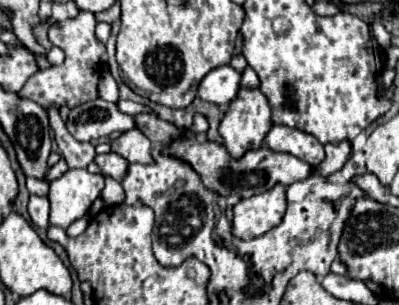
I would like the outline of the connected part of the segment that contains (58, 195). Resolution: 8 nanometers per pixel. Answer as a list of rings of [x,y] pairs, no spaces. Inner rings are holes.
[[[68,170],[64,176],[50,182],[50,194],[48,194],[50,224],[60,226],[60,228],[68,228],[72,222],[76,222],[78,218],[82,218],[88,212],[88,208],[98,198],[102,188],[104,188],[104,176],[102,174],[90,174],[88,170]]]

